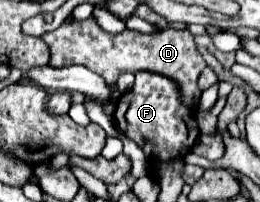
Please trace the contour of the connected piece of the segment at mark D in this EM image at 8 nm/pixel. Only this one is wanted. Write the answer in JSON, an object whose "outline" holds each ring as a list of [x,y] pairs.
{"outline":[[[92,17],[86,19],[86,21],[74,21],[74,23],[62,23],[56,31],[52,33],[46,33],[42,35],[42,39],[48,43],[50,47],[50,67],[68,67],[68,65],[84,65],[88,69],[92,69],[94,73],[102,75],[116,91],[116,79],[120,73],[124,71],[152,71],[152,73],[158,73],[158,75],[164,75],[168,79],[172,79],[178,87],[180,87],[180,101],[186,103],[186,107],[196,107],[200,99],[200,89],[198,89],[198,77],[200,73],[204,71],[206,63],[202,59],[202,55],[196,51],[196,45],[194,45],[194,37],[190,31],[176,31],[176,29],[162,29],[154,35],[144,35],[144,33],[138,33],[138,31],[130,31],[126,29],[124,33],[120,35],[110,35],[106,31],[102,31],[94,21]]]}

